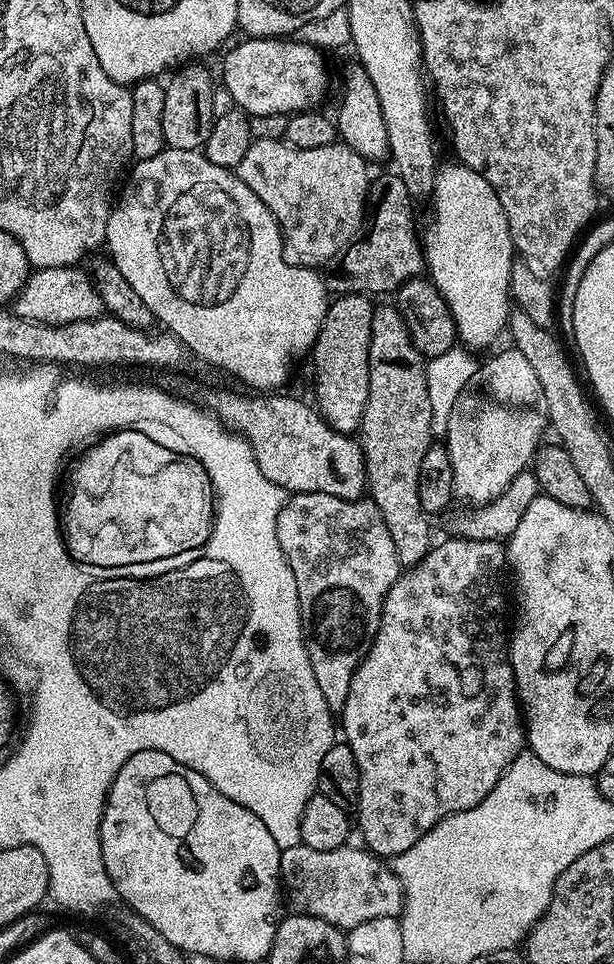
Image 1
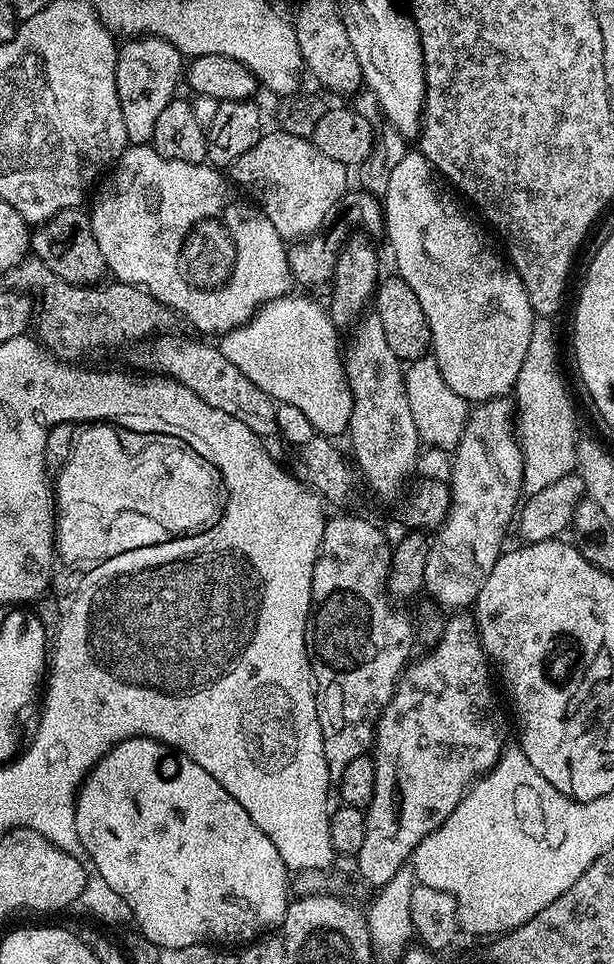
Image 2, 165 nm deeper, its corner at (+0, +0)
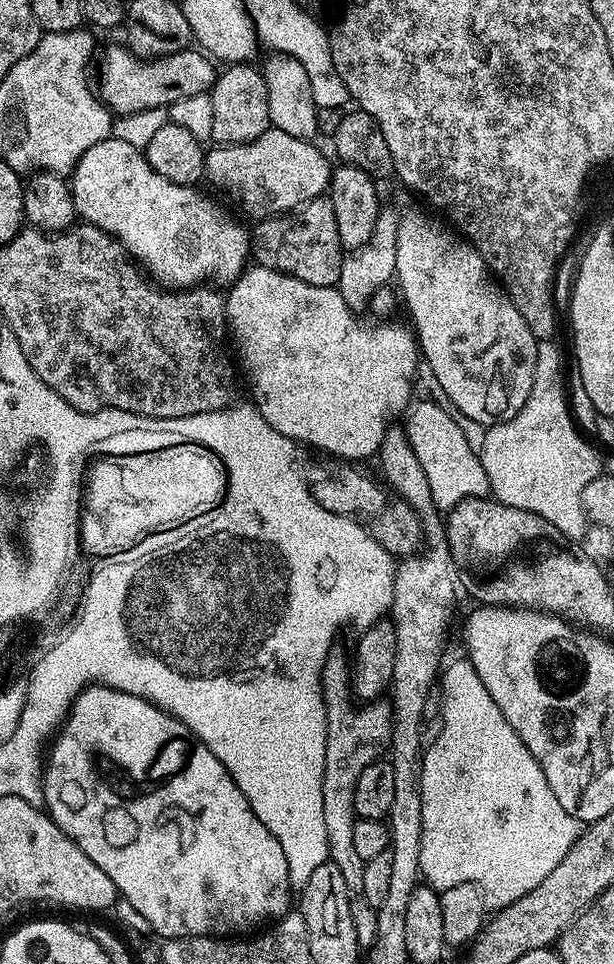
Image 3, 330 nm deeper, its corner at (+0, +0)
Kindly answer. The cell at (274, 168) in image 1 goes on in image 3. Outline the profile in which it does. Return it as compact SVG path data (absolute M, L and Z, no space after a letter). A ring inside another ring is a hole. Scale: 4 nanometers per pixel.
M272 126L248 144L224 144L219 147L209 147L204 157L207 183L233 196L252 216L276 218L291 213L304 206L299 204L323 192L325 195L329 187L330 167L327 158L308 138L295 131Z

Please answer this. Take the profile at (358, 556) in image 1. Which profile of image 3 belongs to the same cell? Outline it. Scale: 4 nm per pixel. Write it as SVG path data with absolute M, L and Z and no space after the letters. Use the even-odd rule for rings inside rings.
M340 668L325 671L322 677L324 686L324 705L326 706L327 740L326 740L326 763L323 767L323 814L325 815L328 859L341 871L342 878L345 879L347 900L350 902L350 914L355 924L355 934L361 947L371 947L377 936L377 914L375 905L365 896L363 889L363 875L365 874L366 861L359 857L354 845L354 826L356 815L354 810L354 789L357 786L358 777L366 765L370 765L379 759L390 746L392 736L393 707L391 703L376 704L380 702L368 702L364 708L355 708L348 701L350 696L350 684L344 681L344 672Z

